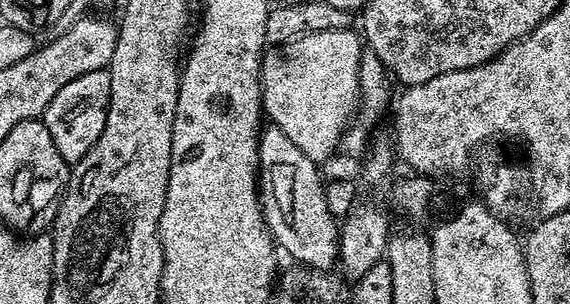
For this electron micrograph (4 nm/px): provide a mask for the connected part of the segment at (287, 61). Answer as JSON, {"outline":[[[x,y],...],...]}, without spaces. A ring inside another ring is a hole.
{"outline":[[[344,27],[323,33],[300,35],[289,43],[273,45],[264,52],[261,61],[261,105],[268,122],[283,129],[287,138],[307,153],[311,161],[318,165],[332,157],[341,147],[341,136],[345,134],[359,107],[361,86],[359,85],[359,65],[363,39],[356,30]]]}

